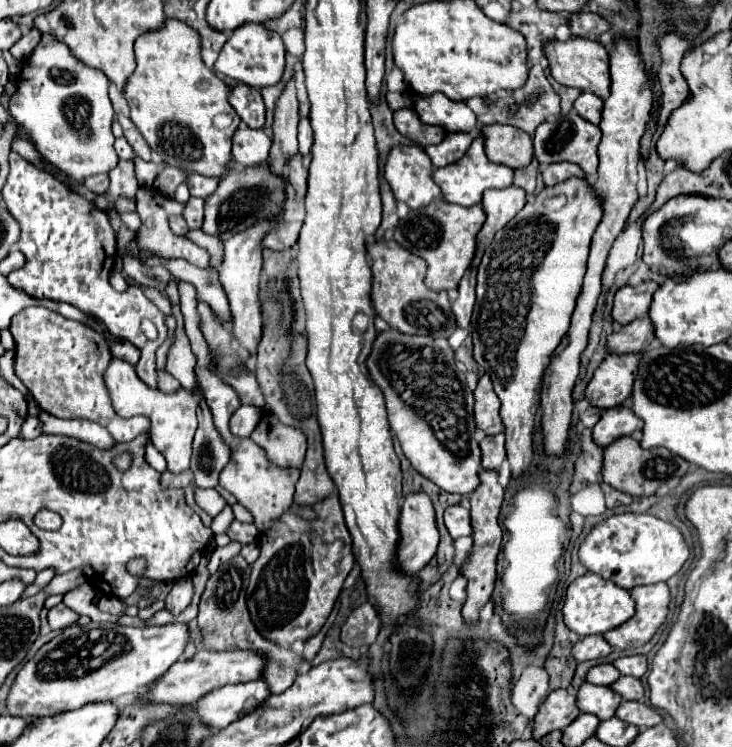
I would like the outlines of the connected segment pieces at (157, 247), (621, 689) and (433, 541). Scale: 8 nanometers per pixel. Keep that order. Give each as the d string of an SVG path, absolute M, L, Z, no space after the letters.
M139 188L137 192L137 214L141 216L143 220L143 226L141 226L141 232L137 234L137 240L139 240L139 246L145 254L157 254L157 256L163 256L163 258L185 258L189 260L191 264L199 266L199 268L207 268L209 266L209 252L205 248L199 248L195 246L193 242L189 242L187 238L181 238L181 236L175 236L169 228L167 228L168 217L173 215L177 211L183 211L184 205L177 200L165 200L163 196L159 196L157 190L153 188Z
M621 676L615 684L611 684L611 688L615 692L619 692L623 696L623 700L643 700L643 696L645 696L641 680L633 678L633 676Z
M425 492L407 494L401 508L401 542L397 554L399 568L409 574L419 572L435 556L437 544L439 530L433 500Z

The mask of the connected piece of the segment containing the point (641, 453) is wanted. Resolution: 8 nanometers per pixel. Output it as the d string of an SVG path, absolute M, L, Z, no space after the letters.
M629 436L615 440L611 446L605 448L605 454L603 454L603 482L631 496L651 496L665 480L673 476L675 478L685 476L687 468L689 468L689 462L671 454L669 450L663 450L663 448L643 450L639 442L635 442Z

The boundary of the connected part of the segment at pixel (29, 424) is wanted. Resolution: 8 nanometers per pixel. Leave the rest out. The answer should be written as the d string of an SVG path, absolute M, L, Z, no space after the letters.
M27 416L25 424L23 424L23 428L21 428L21 434L19 434L19 438L31 440L31 438L35 438L37 434L41 434L41 422L39 422L39 418Z

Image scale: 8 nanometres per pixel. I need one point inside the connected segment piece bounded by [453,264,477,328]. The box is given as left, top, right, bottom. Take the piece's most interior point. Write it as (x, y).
(462, 307)

